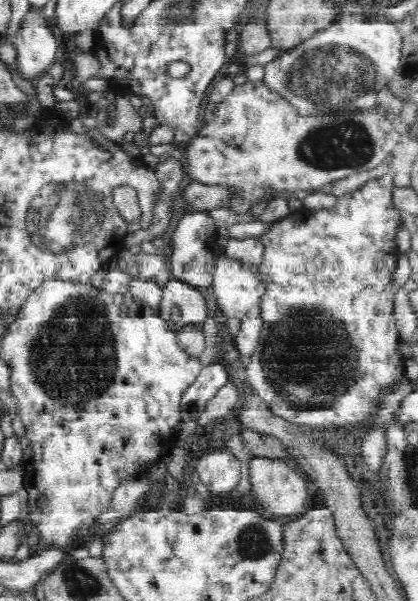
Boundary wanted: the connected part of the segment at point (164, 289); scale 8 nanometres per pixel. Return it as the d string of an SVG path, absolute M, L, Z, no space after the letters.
M170 279L160 287L155 313L177 332L188 324L199 325L207 315L201 291L182 280Z

